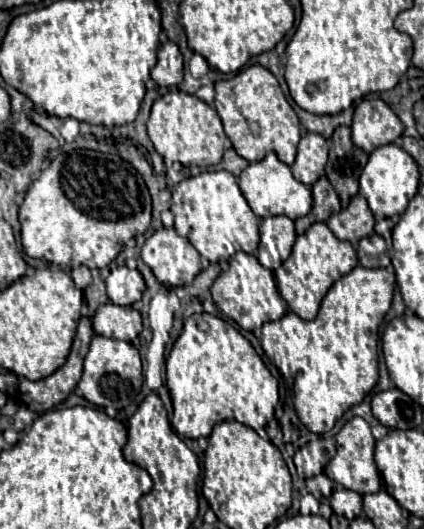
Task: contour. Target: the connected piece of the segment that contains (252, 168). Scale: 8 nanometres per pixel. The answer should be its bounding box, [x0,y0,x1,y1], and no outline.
[238,152,312,220]

